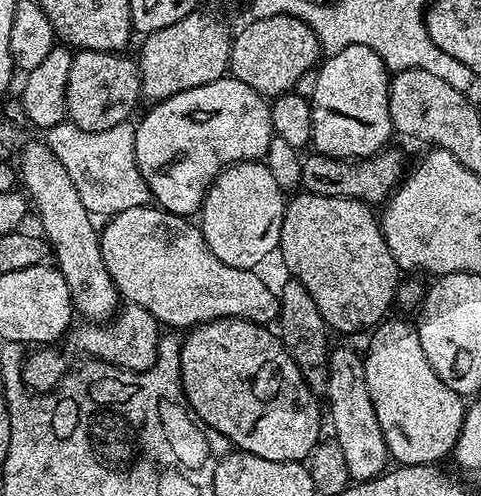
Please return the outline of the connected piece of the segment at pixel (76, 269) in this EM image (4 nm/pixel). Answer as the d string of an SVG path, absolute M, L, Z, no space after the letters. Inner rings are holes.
M41 138L24 144L22 151L20 147L16 155L16 170L33 210L34 207L38 210L38 219L42 222L41 234L49 243L53 262L68 285L75 312L91 323L113 319L120 307L120 296L104 265L99 228L94 228L95 220L90 211L84 209L84 201L80 201L80 193L76 193L72 177L68 177L56 153L52 153Z

